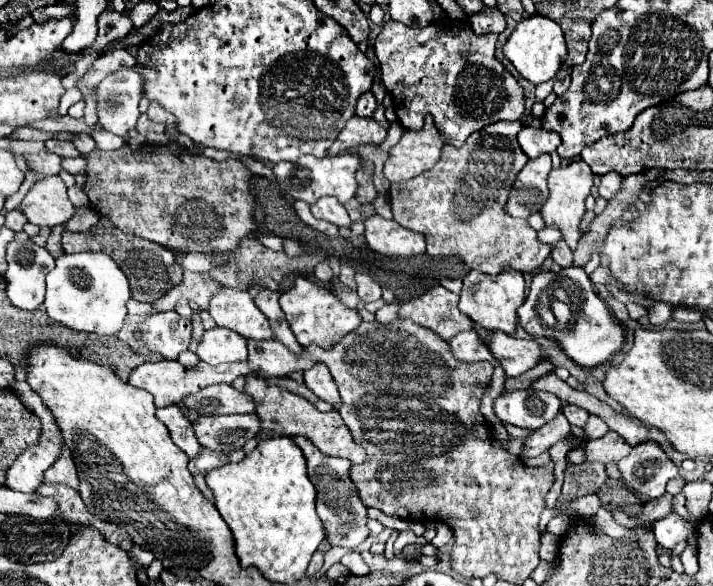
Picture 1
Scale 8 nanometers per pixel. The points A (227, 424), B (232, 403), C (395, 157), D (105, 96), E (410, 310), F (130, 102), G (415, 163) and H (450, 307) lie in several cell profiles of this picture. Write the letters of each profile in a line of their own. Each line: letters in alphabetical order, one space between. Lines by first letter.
A
B
C G
D F
E H

